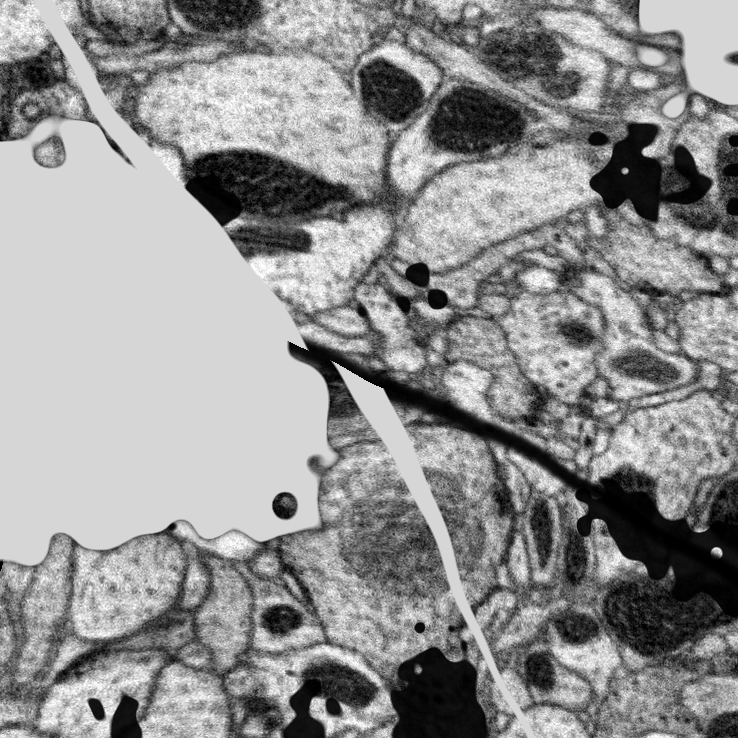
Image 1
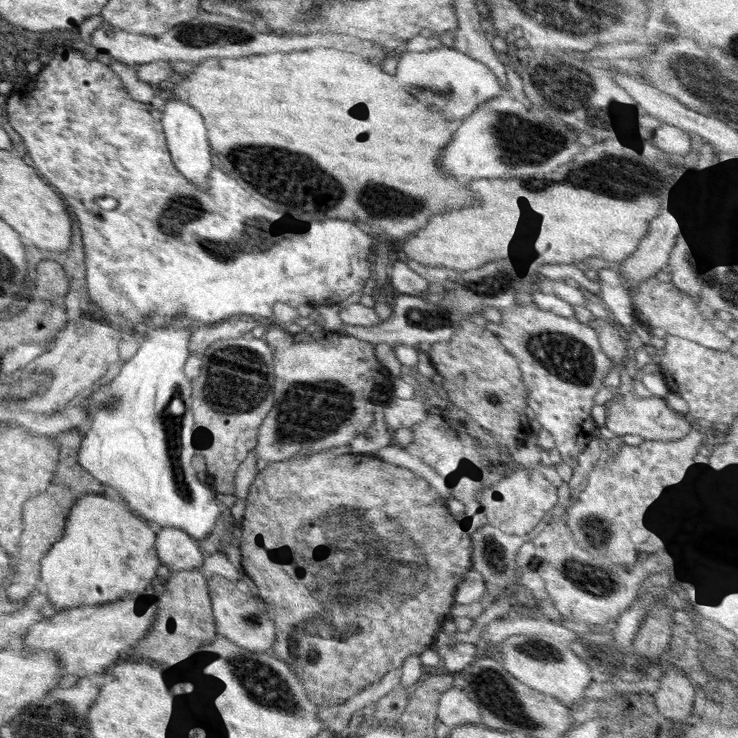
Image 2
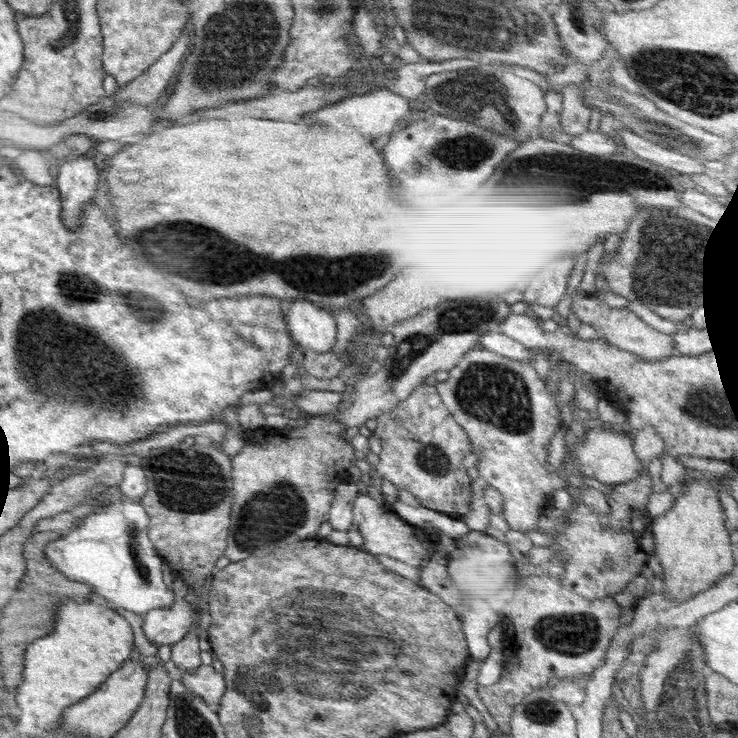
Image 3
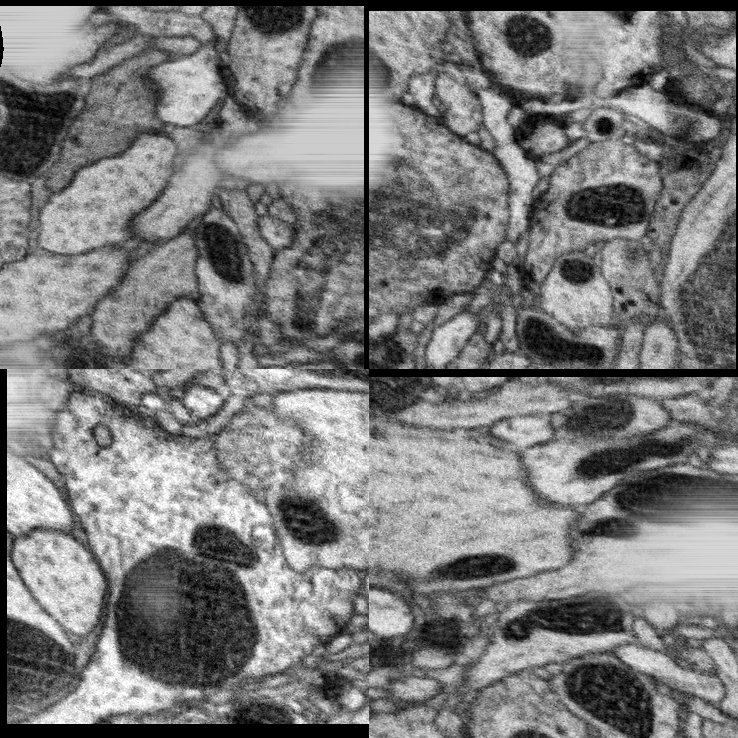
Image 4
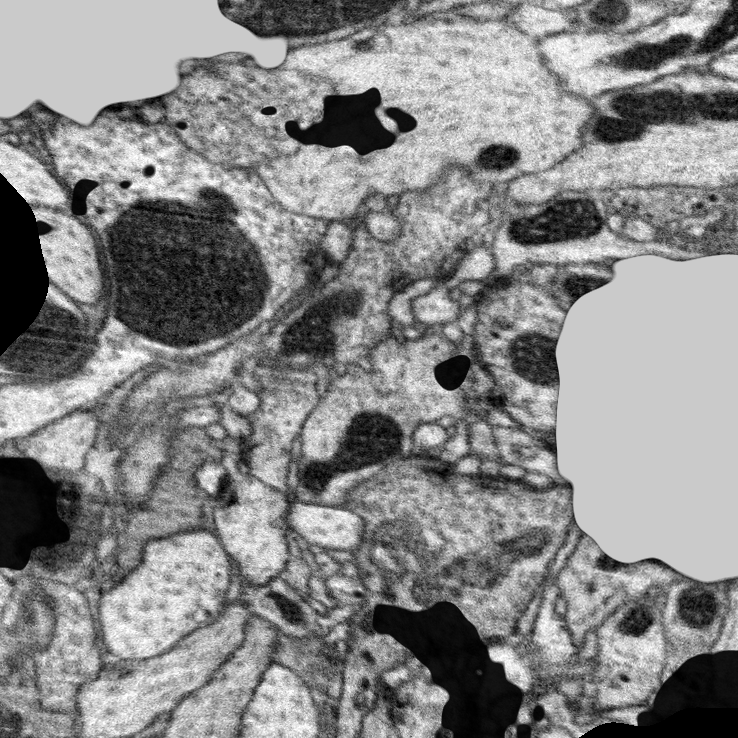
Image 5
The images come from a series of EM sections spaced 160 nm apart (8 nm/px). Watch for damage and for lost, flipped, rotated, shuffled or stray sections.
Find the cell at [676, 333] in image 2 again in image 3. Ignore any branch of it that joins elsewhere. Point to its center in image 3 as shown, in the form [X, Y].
[620, 327]

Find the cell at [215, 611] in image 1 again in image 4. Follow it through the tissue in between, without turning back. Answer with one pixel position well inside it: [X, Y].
[168, 272]

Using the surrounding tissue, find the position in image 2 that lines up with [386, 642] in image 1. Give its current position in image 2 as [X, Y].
[337, 661]

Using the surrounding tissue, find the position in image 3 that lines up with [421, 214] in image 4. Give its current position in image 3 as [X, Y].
[360, 646]

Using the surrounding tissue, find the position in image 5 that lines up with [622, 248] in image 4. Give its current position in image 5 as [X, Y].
[677, 602]

